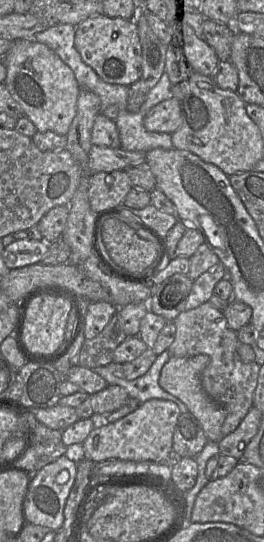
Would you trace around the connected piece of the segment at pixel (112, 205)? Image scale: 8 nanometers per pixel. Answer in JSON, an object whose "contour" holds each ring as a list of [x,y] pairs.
{"contour":[[[126,171],[97,172],[89,179],[88,197],[92,211],[110,215],[123,205],[133,184]]]}

